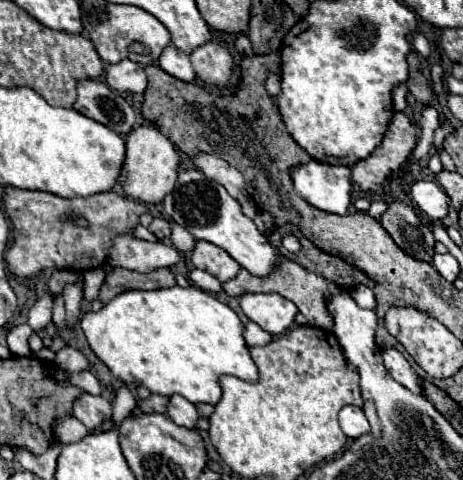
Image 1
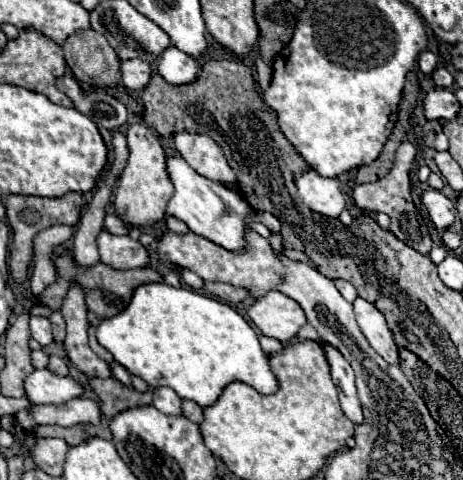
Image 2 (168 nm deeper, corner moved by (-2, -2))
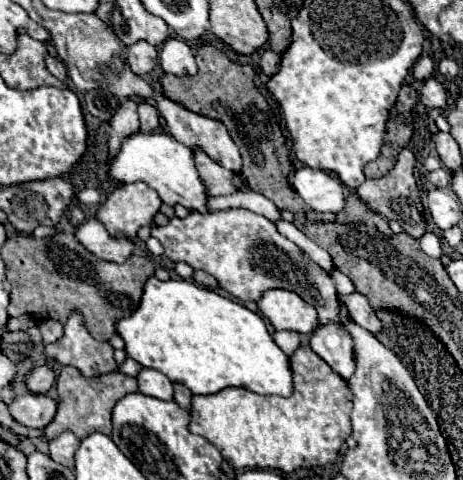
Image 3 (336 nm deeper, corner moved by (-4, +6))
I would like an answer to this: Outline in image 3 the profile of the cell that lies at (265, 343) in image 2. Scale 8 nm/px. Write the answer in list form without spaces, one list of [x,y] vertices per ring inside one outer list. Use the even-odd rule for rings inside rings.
[[[281,330],[281,332],[275,332],[273,334],[273,340],[275,344],[287,354],[291,356],[295,352],[295,348],[299,348],[301,344],[301,336],[297,332],[291,332],[291,330]]]

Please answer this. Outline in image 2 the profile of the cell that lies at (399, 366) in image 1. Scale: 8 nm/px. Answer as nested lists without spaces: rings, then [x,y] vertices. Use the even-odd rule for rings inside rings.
[[[357,298],[353,302],[353,310],[355,310],[355,316],[357,316],[357,324],[359,324],[363,336],[369,340],[371,348],[385,362],[397,366],[399,364],[399,350],[397,350],[397,344],[393,342],[391,330],[387,328],[383,314],[363,298]]]

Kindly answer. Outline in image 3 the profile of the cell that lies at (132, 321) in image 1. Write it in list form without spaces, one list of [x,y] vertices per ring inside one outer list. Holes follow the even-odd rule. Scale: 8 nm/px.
[[[151,276],[147,282],[145,282],[145,288],[143,288],[143,296],[141,296],[141,302],[139,302],[139,308],[127,316],[127,318],[121,318],[115,322],[115,330],[117,334],[123,338],[125,342],[125,352],[129,358],[137,360],[141,366],[145,368],[153,368],[153,370],[159,370],[163,372],[171,382],[177,382],[177,384],[183,384],[187,386],[193,394],[215,394],[227,386],[243,386],[247,390],[253,390],[257,394],[279,394],[279,396],[289,396],[293,392],[293,382],[291,382],[291,370],[289,370],[289,356],[283,354],[283,350],[273,342],[271,334],[267,332],[267,326],[263,322],[263,318],[259,314],[253,314],[251,310],[247,310],[245,306],[241,306],[239,302],[235,300],[229,300],[225,296],[219,296],[207,288],[199,288],[197,284],[189,282],[189,280],[167,280],[167,282],[161,282],[159,278]]]

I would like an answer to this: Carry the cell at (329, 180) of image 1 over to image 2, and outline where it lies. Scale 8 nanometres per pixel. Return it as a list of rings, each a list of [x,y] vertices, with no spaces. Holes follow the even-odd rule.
[[[309,170],[297,178],[299,198],[317,214],[327,218],[337,218],[345,210],[345,182],[351,180],[355,172],[345,172],[339,178],[323,178],[317,172]]]

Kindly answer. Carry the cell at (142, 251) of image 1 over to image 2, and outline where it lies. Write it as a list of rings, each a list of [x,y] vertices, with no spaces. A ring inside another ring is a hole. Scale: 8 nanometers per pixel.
[[[101,230],[97,234],[97,248],[101,262],[117,270],[141,268],[149,262],[149,254],[139,240],[133,240],[129,236],[113,236],[107,230]]]

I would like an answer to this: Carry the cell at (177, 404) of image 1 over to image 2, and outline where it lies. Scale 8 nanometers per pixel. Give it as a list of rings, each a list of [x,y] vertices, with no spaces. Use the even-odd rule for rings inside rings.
[[[167,386],[153,388],[153,406],[163,414],[173,414],[173,416],[181,414],[181,398]]]

